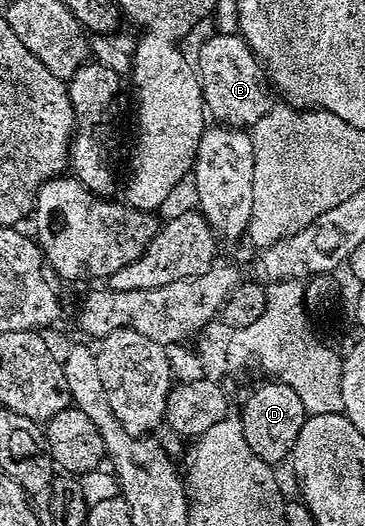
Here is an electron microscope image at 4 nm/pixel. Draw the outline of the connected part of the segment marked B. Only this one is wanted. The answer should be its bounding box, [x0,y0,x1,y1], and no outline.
[194,34,274,129]

